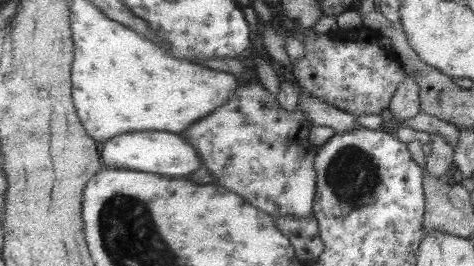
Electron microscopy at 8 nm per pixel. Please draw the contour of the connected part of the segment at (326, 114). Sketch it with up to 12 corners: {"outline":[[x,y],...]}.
{"outline":[[299,89],[297,107],[332,133],[360,127],[356,115]]}

